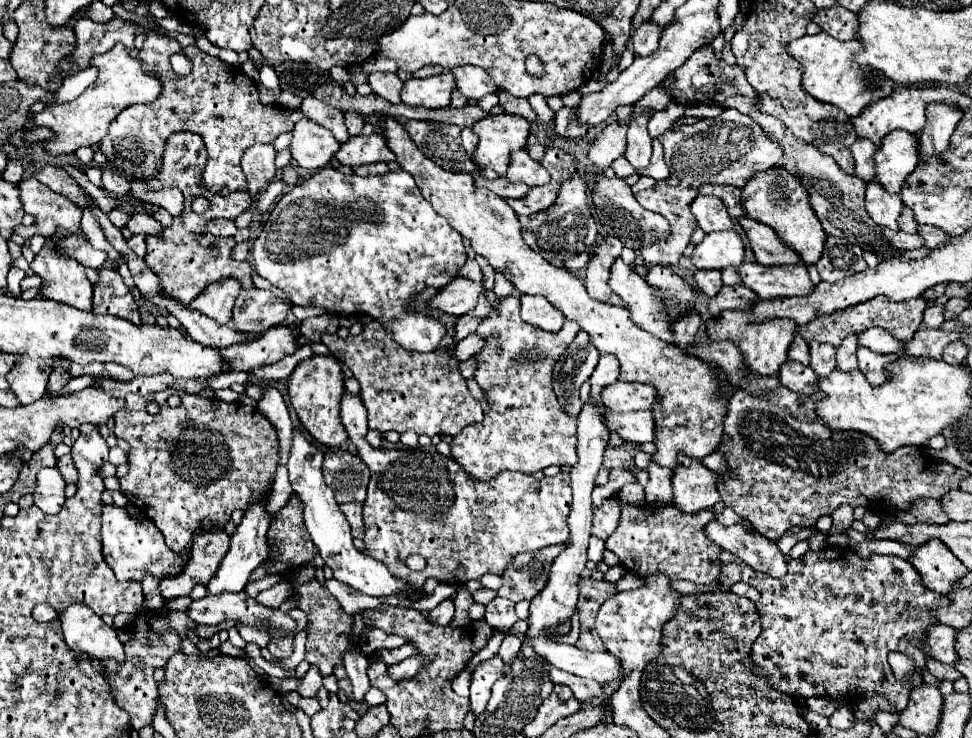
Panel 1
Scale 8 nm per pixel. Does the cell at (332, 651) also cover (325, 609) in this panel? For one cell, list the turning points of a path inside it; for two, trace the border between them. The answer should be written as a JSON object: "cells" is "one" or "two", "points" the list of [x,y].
{"cells":"one","points":[[323,646]]}

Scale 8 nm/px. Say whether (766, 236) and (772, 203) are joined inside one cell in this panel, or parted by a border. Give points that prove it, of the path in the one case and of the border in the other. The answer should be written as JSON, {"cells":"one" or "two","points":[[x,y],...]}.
{"cells":"two","points":[[745,216],[773,227],[774,231],[782,238],[782,241],[785,241],[786,245],[789,245],[798,253],[802,258],[803,264]]}

